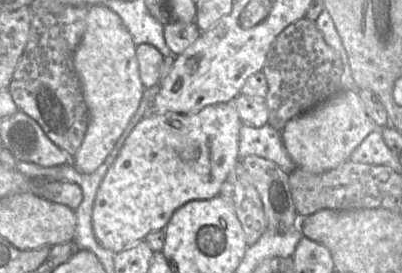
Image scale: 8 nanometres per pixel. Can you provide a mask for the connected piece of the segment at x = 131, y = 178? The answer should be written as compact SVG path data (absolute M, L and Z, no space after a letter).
M232 103L210 105L195 114L182 115L174 112L167 112L165 114L153 114L150 112L148 115L142 118L127 137L115 162L108 169L98 188L92 212L93 232L98 243L104 249L116 255L122 251L128 250L136 243L145 240L145 238L150 233L163 231L174 212L184 206L186 203L193 200L209 200L218 196L220 194L222 184L235 165L239 162L239 130L241 126L242 121Z

